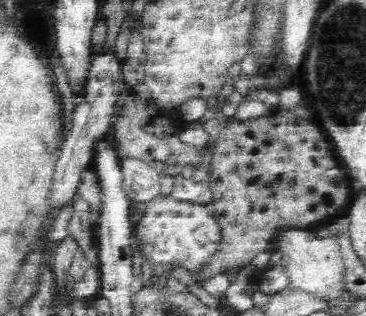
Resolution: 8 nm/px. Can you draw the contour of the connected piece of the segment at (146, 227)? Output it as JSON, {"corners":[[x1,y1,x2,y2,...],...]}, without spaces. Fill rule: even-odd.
{"corners":[[172,196,155,197,143,209,143,216,134,225,134,240,144,262,183,267,190,274,198,272,215,251,221,239,221,230,210,208,176,201]]}

